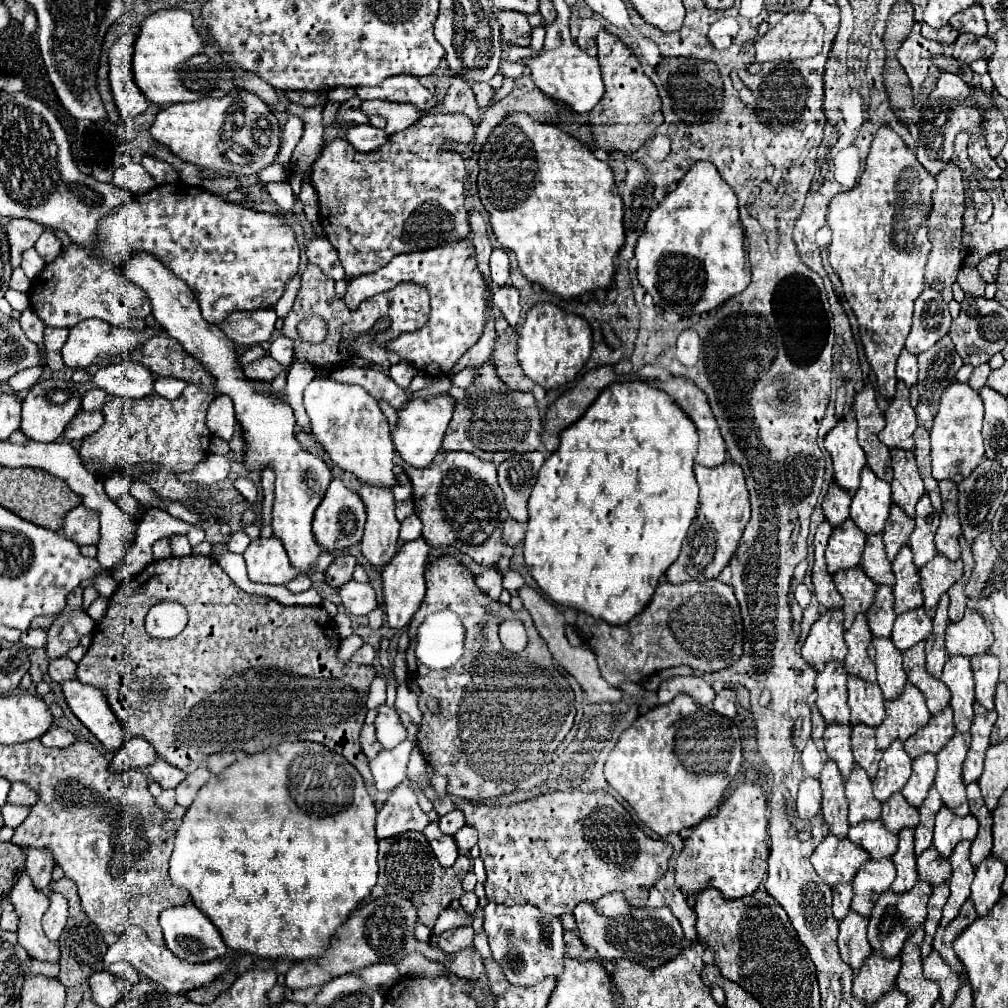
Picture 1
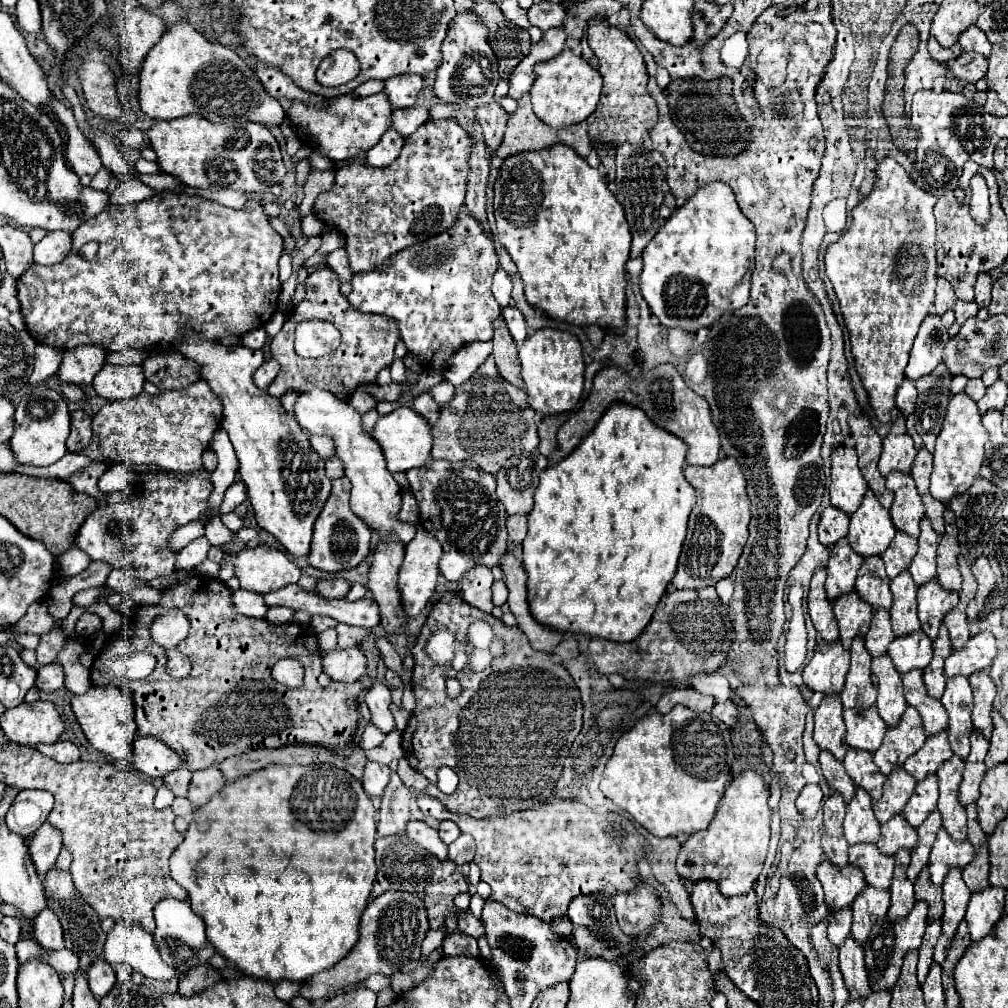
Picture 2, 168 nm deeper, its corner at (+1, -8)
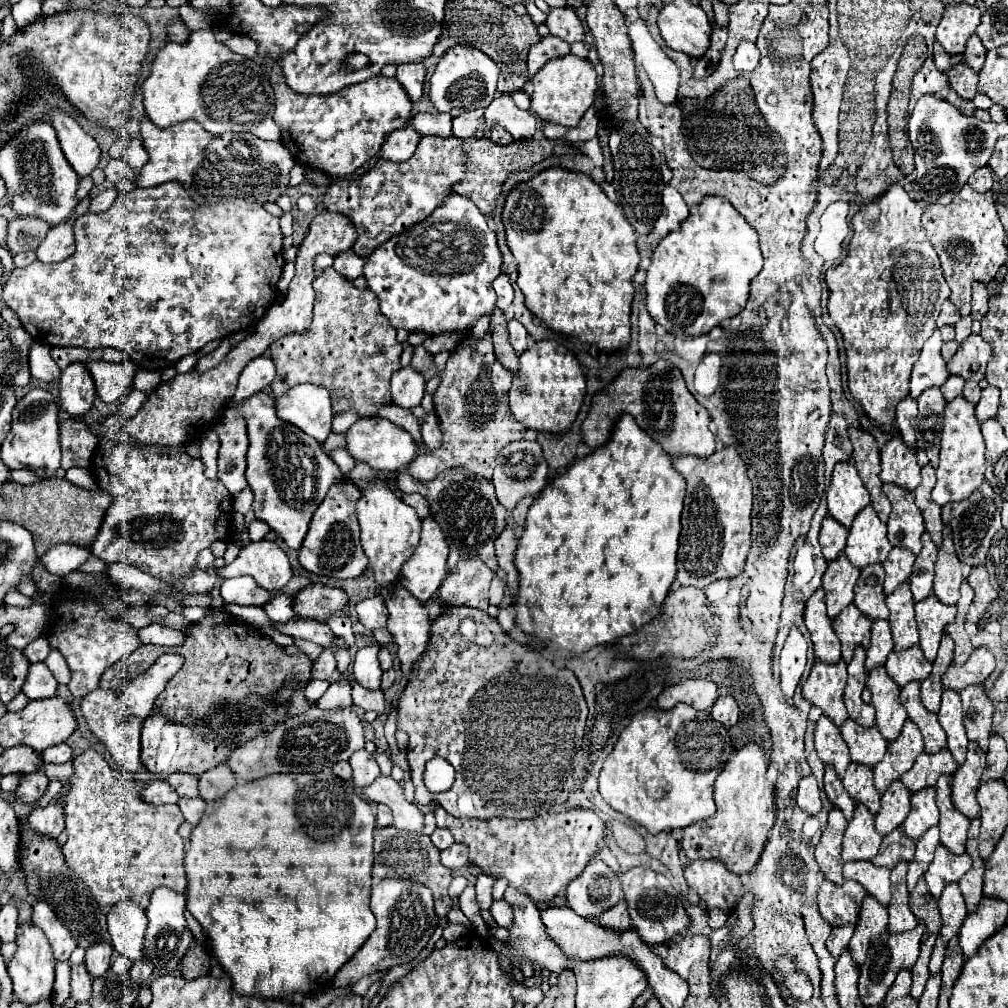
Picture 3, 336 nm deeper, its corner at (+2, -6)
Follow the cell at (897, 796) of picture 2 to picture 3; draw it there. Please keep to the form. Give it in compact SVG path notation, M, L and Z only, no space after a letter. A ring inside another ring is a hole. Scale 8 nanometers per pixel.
M895 780L885 790L885 794L881 796L881 810L875 814L875 828L879 834L885 836L903 824L903 820L911 810L909 798L911 798L911 792L899 780Z

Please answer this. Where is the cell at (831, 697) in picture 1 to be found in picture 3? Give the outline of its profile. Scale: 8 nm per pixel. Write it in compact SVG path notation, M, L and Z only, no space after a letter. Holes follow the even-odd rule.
M823 714L815 724L815 750L825 764L831 764L837 774L843 778L849 764L849 750L845 740L839 734L839 728Z

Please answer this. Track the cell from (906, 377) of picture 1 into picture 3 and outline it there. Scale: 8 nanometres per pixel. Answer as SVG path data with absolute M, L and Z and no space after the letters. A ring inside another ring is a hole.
M911 396L903 398L897 404L897 428L907 446L915 446L915 430L913 430L915 416L917 416L917 402Z

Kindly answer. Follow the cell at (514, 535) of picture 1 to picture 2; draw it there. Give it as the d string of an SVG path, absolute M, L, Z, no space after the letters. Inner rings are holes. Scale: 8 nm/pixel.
M508 516L508 538L514 544L520 544L528 532L528 516Z

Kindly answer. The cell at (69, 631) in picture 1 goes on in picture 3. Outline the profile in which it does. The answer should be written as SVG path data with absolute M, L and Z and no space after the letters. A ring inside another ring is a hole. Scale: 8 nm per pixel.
M41 636L41 638L33 640L33 642L23 650L23 654L27 656L27 660L29 660L29 662L43 662L43 660L47 658L49 650L51 650L51 646L49 646L47 638L45 638L45 636Z

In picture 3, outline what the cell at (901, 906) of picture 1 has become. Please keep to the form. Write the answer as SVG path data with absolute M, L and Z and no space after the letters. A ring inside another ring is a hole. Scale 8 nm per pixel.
M919 922L913 930L899 932L899 934L893 934L893 932L887 930L887 932L883 932L881 936L877 936L871 942L867 960L859 968L859 972L861 972L861 976L859 976L859 994L861 994L861 1000L863 1000L865 1006L879 1006L879 1004L883 1004L883 998L885 998L887 990L891 988L891 982L895 980L897 972L901 968L911 968L917 962L923 934L925 934L925 924Z

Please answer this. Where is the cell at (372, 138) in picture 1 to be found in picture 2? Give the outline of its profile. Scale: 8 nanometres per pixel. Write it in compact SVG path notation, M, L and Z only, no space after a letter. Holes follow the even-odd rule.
M390 128L384 132L384 136L378 140L378 144L366 152L366 162L370 166L390 166L392 160L398 158L402 144L404 144L404 138Z

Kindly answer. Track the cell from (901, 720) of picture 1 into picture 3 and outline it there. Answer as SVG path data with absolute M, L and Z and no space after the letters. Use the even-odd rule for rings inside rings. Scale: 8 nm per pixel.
M907 720L899 738L887 746L883 760L877 762L877 766L873 766L875 788L883 794L893 780L901 778L913 766L915 758L923 750L925 748L923 748L921 730L917 730L917 724L913 720Z

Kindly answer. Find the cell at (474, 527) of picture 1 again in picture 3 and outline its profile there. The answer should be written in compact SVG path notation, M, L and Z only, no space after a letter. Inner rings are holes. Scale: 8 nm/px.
M449 468L437 474L429 482L419 482L407 470L401 470L397 486L403 492L419 492L423 498L427 498L431 506L431 518L437 520L449 544L449 560L447 560L449 572L453 572L453 568L465 558L479 558L491 570L497 570L493 544L507 526L507 510L495 498L491 480L471 474L469 470L463 468Z

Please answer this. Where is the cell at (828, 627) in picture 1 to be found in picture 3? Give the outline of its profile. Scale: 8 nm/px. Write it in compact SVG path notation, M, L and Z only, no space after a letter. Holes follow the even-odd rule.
M817 660L811 668L809 678L803 684L803 698L813 706L819 706L825 716L833 720L835 726L841 726L847 718L847 710L843 704L843 690L847 684L845 660L837 664L827 664Z

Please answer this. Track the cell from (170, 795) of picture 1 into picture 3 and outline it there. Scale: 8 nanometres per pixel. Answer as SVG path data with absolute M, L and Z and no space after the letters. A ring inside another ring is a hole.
M197 796L197 798L179 798L177 806L181 808L185 820L195 826L195 824L199 822L199 818L201 818L201 814L203 814L207 802L205 802L203 798L199 798L199 796Z

